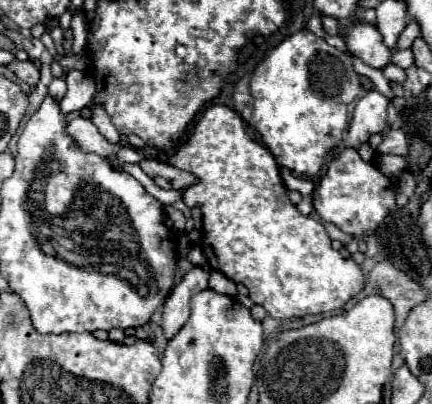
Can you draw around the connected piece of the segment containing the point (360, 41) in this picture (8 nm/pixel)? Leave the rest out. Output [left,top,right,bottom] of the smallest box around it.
[345,22,391,68]

